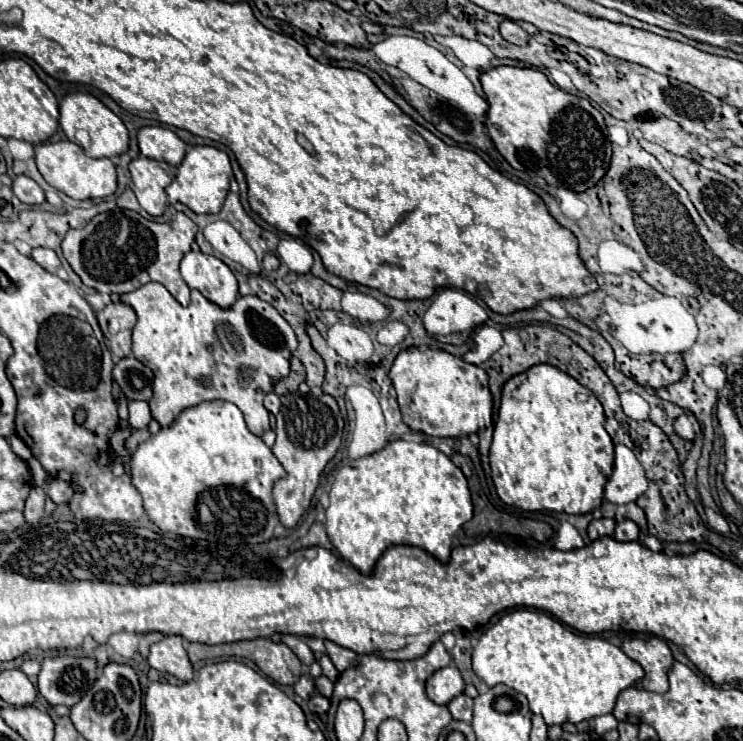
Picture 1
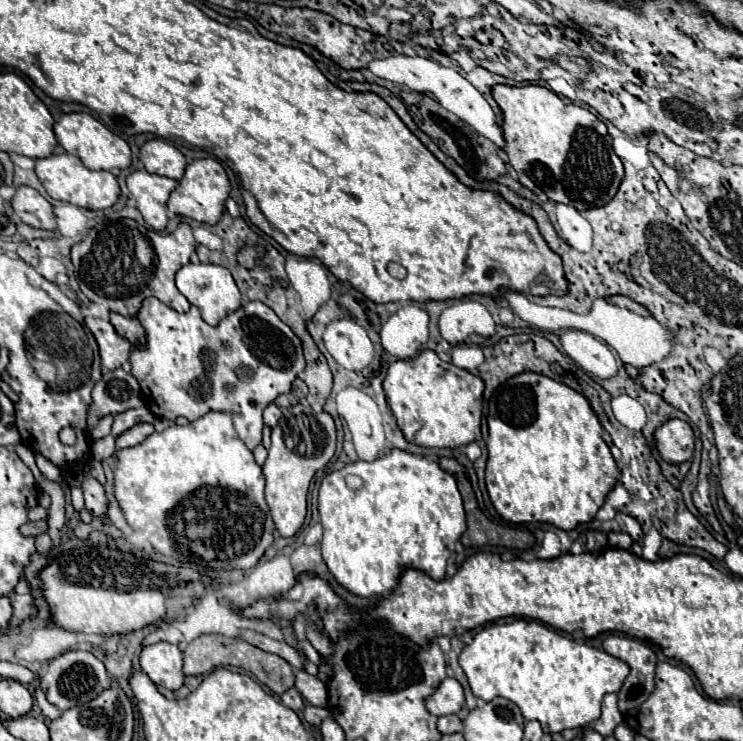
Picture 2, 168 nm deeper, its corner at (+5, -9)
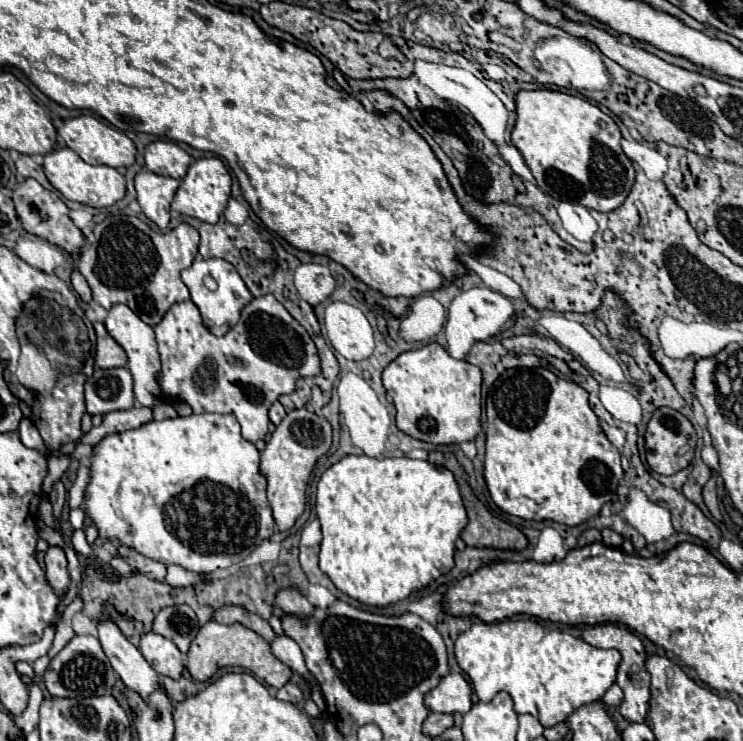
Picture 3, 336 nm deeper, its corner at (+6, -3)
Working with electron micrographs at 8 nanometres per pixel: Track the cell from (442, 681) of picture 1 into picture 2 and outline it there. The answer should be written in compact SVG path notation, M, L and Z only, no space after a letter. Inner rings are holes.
M445 678L439 688L425 700L425 706L431 714L457 714L465 706L463 688L455 678Z

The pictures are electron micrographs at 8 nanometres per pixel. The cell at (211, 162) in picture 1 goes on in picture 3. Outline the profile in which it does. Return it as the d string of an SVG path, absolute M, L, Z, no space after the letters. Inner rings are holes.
M202 158L202 160L196 160L184 180L180 182L180 188L174 196L174 202L170 205L170 209L184 216L192 216L192 218L198 218L202 222L208 222L208 224L216 224L220 214L224 212L226 204L228 204L228 198L230 198L230 186L232 186L232 178L224 166L224 162L220 158Z

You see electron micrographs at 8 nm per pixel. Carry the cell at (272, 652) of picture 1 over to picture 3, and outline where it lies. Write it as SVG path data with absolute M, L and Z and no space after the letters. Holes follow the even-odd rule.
M210 620L208 624L204 624L200 630L198 630L198 636L192 640L190 644L190 652L186 654L186 668L188 672L192 674L194 680L200 680L200 682L206 682L214 676L214 668L220 670L220 668L226 668L226 666L240 666L240 668L246 668L250 670L258 680L270 684L270 686L276 686L276 688L282 688L290 678L292 678L292 670L282 664L272 652L270 652L270 644L254 634L254 630L234 622L234 624L220 624L216 620Z

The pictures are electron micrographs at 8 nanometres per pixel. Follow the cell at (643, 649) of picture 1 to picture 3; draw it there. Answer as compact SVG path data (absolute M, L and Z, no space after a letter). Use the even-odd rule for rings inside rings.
M598 624L598 626L590 626L582 632L582 640L588 642L590 646L598 646L598 648L616 648L622 654L622 662L618 666L618 676L616 676L616 684L624 690L624 702L620 704L620 712L624 718L632 720L632 722L644 722L646 720L646 712L650 708L650 674L644 668L646 662L646 652L644 646L640 642L640 638L636 634L632 634L628 628L618 626L618 624Z

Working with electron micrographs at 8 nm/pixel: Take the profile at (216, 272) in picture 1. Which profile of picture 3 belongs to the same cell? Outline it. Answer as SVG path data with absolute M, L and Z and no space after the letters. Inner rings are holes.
M196 260L192 262L192 266L182 270L182 280L190 290L192 302L198 306L202 314L204 326L214 336L222 336L226 334L226 330L236 326L242 308L252 300L252 294L246 288L244 280L236 272L236 268L226 260Z

